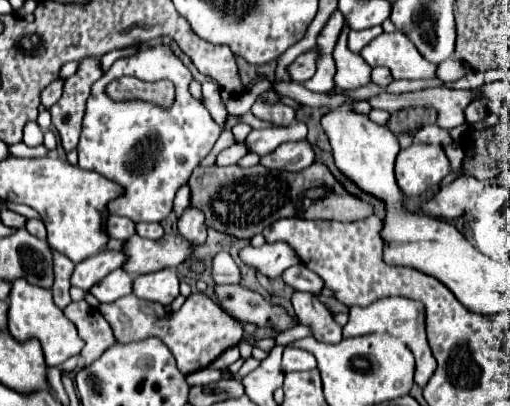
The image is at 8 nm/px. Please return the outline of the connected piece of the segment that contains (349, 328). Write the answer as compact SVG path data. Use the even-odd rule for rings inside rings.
M383 297L367 307L351 307L349 311L349 323L343 327L343 337L359 337L373 331L387 331L395 337L399 337L415 355L415 383L419 387L425 387L431 379L431 375L437 369L437 361L431 355L431 349L425 339L425 307L419 301L407 299L407 297Z

